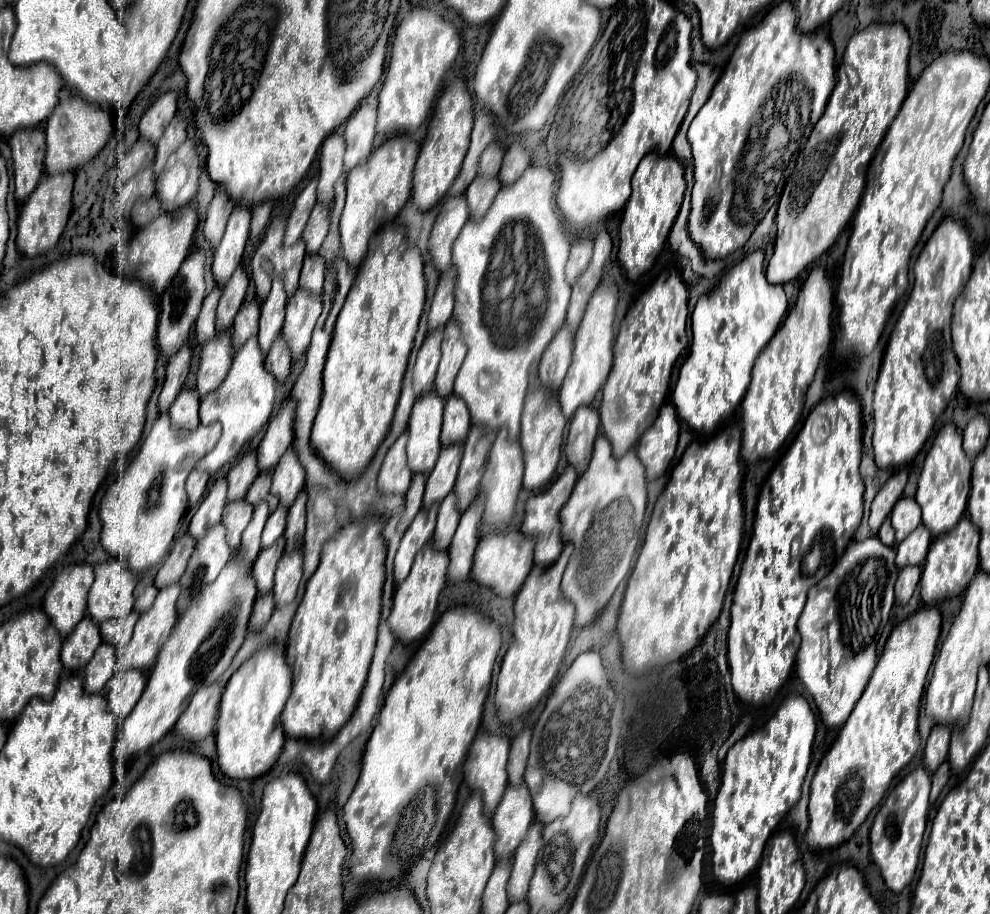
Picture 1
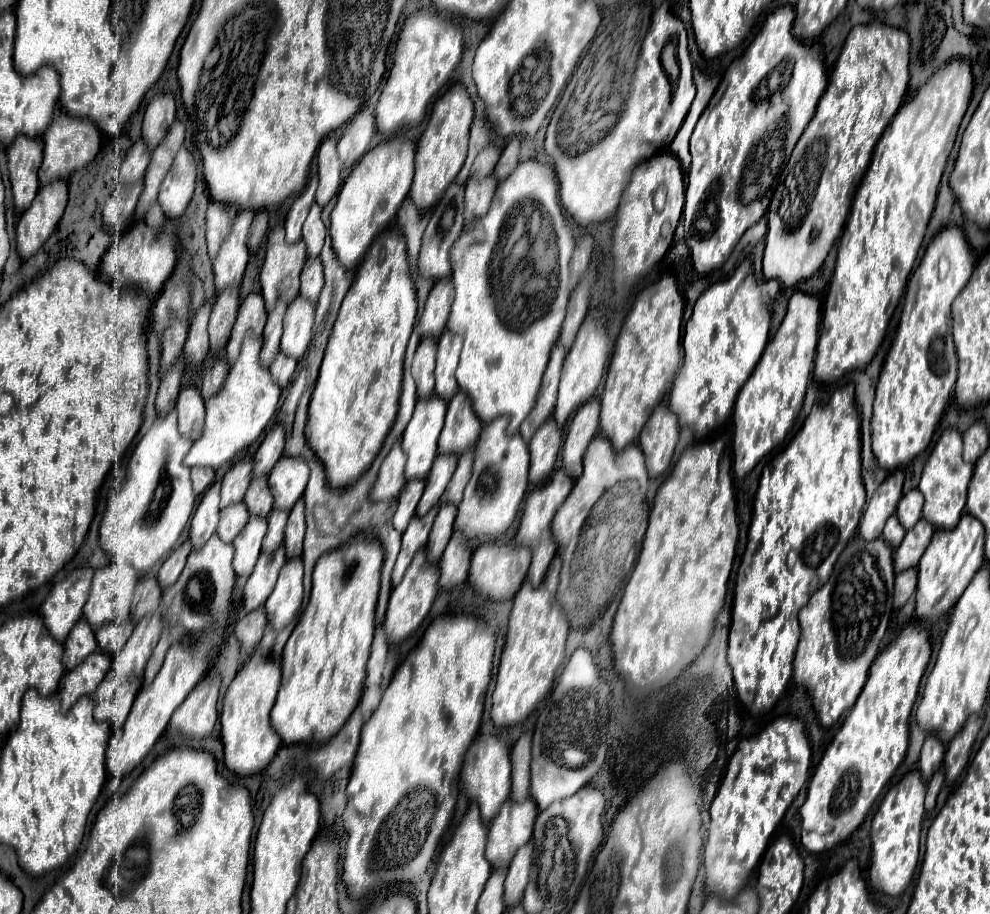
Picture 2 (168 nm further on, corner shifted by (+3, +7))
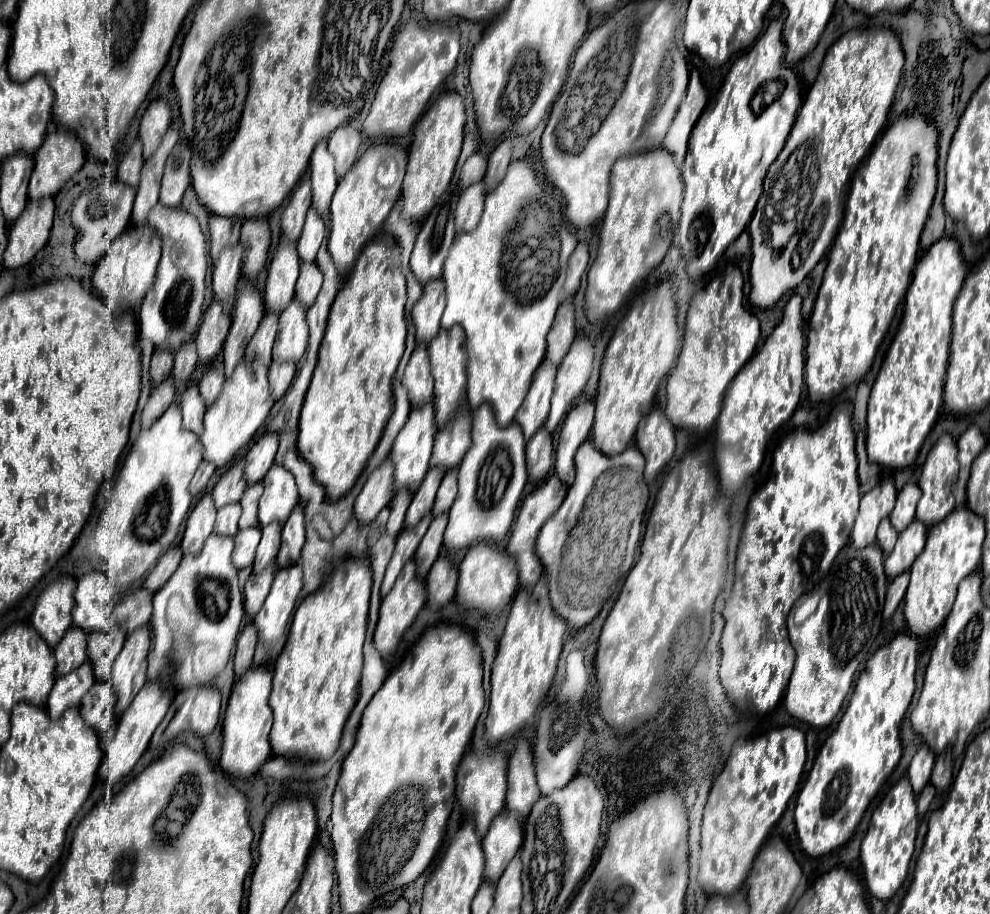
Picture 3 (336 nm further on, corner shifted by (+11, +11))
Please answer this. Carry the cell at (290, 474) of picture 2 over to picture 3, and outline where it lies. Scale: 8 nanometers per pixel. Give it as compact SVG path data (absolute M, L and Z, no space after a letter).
M274 465L262 483L264 495L260 497L258 513L260 527L266 527L272 521L284 525L298 503L298 487L294 475L282 465Z

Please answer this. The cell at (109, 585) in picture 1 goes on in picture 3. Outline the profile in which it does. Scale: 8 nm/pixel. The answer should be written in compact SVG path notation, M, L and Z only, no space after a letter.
M92 571L80 577L76 587L76 607L72 609L74 627L86 633L108 631L114 611L114 607L108 607L108 603L116 593L116 583L108 581L102 571Z

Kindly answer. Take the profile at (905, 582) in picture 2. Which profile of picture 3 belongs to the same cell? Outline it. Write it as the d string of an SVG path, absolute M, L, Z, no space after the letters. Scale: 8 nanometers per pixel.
M902 573L894 581L890 581L888 593L886 593L886 605L884 605L884 619L890 619L892 617L892 613L898 607L898 603L904 599L906 587L908 587L908 573Z

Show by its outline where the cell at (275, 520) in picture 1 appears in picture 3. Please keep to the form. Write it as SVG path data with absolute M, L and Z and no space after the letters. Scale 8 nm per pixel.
M266 525L262 527L262 541L258 545L256 551L256 559L254 559L254 573L260 573L264 567L272 565L276 561L278 549L280 549L280 525Z

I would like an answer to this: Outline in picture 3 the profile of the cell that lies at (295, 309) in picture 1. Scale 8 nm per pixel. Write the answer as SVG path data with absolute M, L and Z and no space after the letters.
M292 301L280 313L280 329L274 343L274 361L298 363L308 347L308 325L306 325L306 309Z

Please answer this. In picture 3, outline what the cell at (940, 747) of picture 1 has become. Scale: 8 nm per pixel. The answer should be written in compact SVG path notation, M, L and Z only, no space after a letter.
M920 745L916 755L912 757L910 769L908 769L908 777L910 777L910 785L914 789L914 793L920 793L924 789L924 785L930 781L930 773L934 767L934 753L930 753L930 749L926 749L926 745Z

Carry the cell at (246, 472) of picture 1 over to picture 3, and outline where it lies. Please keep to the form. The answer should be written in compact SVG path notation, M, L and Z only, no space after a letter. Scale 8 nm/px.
M238 461L220 477L216 487L212 489L212 499L216 503L216 509L228 503L238 503L246 487L248 483L244 479L244 461Z

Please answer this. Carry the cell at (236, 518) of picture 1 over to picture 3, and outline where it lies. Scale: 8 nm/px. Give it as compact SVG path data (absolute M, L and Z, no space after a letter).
M238 503L218 509L214 533L216 535L224 535L224 537L236 535L238 533L238 519L240 519L240 505Z

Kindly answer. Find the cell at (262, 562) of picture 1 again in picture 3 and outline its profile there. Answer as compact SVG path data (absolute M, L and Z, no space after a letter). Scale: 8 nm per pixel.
M274 565L270 569L264 569L262 573L252 573L250 581L246 581L244 609L246 609L248 617L256 617L256 613L264 605L264 601L266 601L266 597L270 593L272 579L274 579Z

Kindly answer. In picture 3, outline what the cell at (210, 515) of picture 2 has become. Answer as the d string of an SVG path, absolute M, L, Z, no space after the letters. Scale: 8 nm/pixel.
M204 495L196 507L192 509L188 521L186 521L186 531L184 531L184 539L180 543L184 553L198 553L204 547L204 541L212 535L212 527L214 527L214 519L216 519L216 507L210 495Z

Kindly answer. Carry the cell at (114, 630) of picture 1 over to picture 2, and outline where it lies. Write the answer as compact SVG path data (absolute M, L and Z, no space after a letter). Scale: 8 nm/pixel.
M124 621L124 623L106 623L102 627L96 629L96 641L98 641L98 649L106 651L110 655L116 655L122 651L122 647L126 645L128 637L132 635L134 623L132 621Z

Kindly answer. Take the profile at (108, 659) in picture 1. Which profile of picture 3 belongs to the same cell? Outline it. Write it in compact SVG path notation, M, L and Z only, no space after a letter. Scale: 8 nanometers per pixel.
M90 663L80 665L66 677L58 677L54 683L54 689L48 697L46 711L52 721L56 721L66 709L78 707L80 699L86 695L86 691L96 683Z

